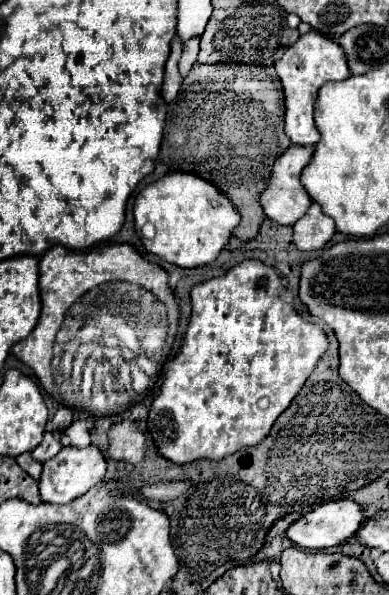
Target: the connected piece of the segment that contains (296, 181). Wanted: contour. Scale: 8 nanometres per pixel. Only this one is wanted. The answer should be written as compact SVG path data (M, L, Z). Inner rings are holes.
M292 144L292 146L276 160L274 170L272 170L272 174L270 174L270 182L268 182L266 190L264 190L262 196L260 196L260 204L262 204L262 208L264 208L264 214L266 214L270 220L274 220L274 222L278 222L278 224L288 224L288 226L292 226L296 220L300 220L300 218L308 212L308 208L310 208L310 204L312 204L312 198L310 198L308 192L304 190L304 186L302 186L302 182L300 182L300 174L302 174L302 170L308 166L308 162L312 160L312 156L314 156L314 152L312 152L310 146Z

